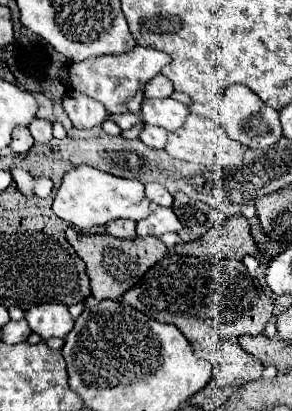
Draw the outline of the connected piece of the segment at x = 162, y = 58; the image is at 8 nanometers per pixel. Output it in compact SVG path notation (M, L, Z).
M135 46L133 50L117 56L95 56L83 62L69 66L69 84L73 90L99 100L109 114L125 114L125 112L139 112L141 102L145 98L145 84L161 74L161 68L171 62L169 54Z

